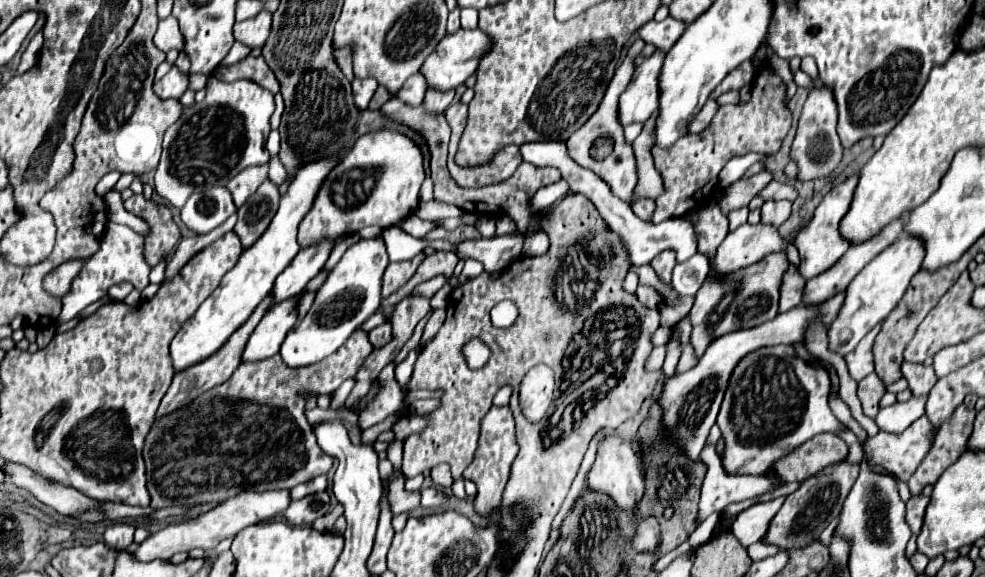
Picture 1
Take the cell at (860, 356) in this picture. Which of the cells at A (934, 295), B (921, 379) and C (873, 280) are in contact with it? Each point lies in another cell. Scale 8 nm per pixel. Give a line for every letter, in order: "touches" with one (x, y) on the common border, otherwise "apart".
A: touches (871, 348)
B: apart
C: touches (862, 337)

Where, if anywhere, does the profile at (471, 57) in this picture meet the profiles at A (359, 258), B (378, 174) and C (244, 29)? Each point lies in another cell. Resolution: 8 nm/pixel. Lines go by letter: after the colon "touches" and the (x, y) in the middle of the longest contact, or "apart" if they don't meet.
A: apart
B: apart
C: apart

